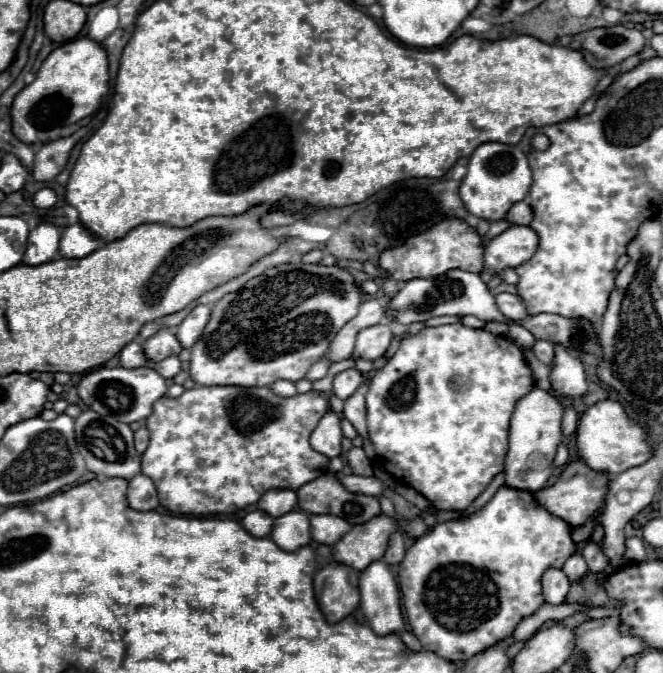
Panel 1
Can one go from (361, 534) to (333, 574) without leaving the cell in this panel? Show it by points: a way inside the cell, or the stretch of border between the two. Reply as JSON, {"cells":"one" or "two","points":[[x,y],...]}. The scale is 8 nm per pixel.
{"cells":"two","points":[[332,561],[339,564],[346,564],[348,567],[354,568],[354,571],[357,571],[358,573]]}

